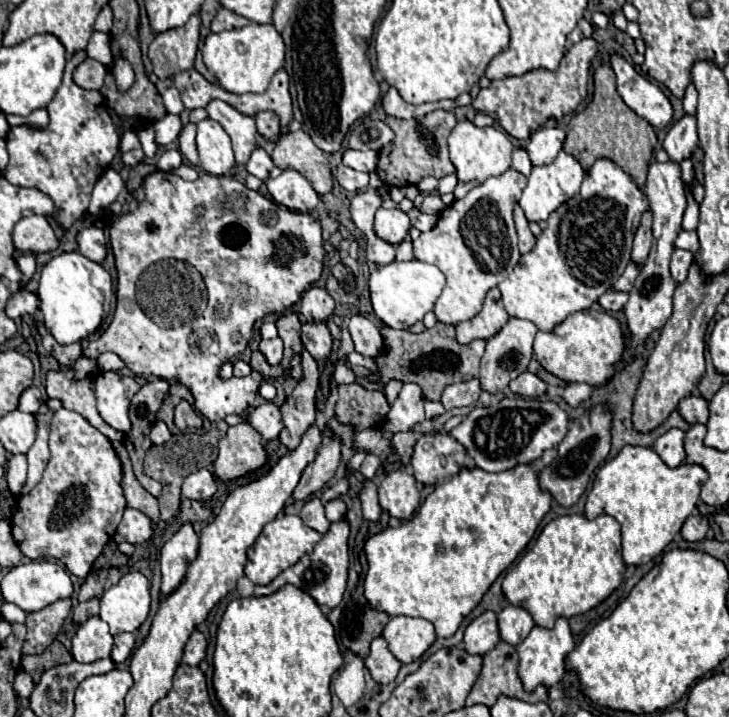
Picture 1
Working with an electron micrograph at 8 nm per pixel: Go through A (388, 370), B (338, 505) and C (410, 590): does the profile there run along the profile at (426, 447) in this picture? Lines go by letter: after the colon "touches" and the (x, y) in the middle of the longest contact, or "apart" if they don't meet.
A: apart
B: apart
C: touches (451, 475)

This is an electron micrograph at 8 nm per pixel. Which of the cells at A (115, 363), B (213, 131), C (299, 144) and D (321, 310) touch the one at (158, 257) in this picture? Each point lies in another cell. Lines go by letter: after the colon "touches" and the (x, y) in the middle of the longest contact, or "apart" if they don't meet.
A: touches (116, 355)
B: touches (214, 174)
C: touches (305, 178)
D: touches (306, 289)

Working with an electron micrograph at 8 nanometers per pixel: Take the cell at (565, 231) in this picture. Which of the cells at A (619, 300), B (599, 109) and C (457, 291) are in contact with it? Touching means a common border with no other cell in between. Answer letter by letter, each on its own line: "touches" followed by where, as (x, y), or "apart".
A: touches (602, 294)
B: touches (620, 167)
C: touches (511, 271)

